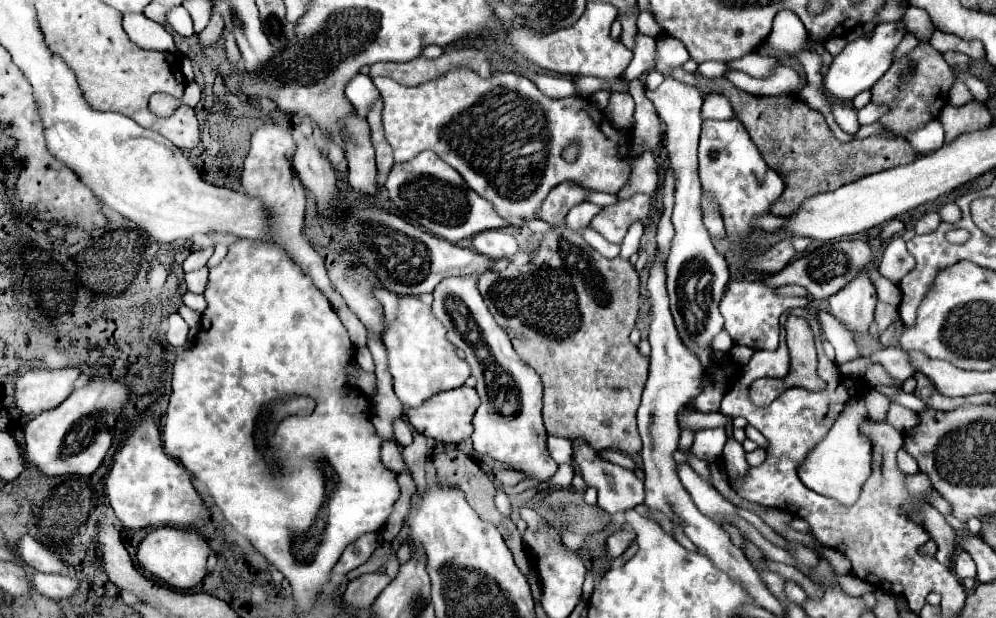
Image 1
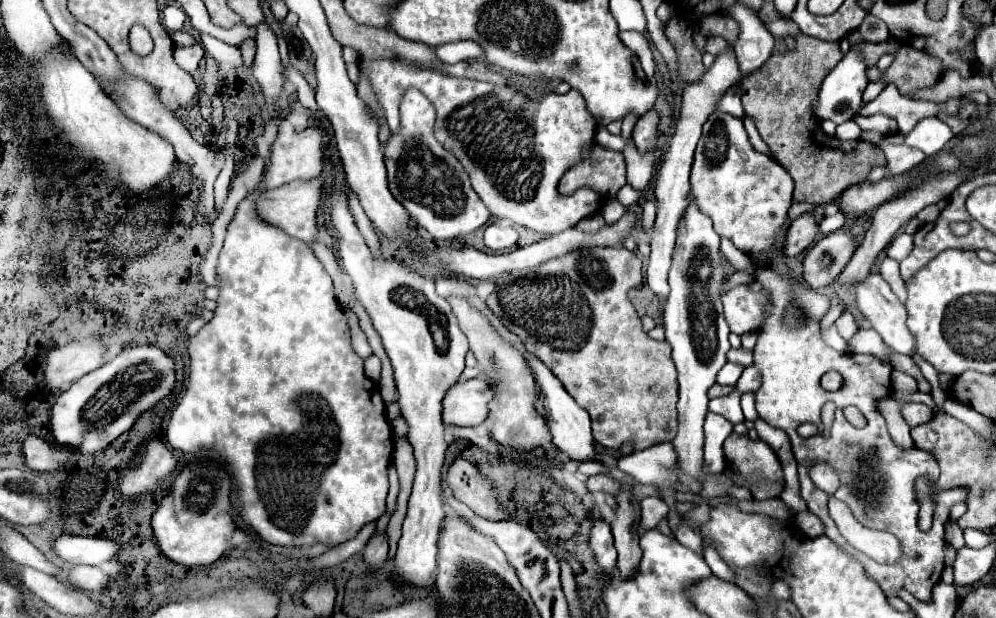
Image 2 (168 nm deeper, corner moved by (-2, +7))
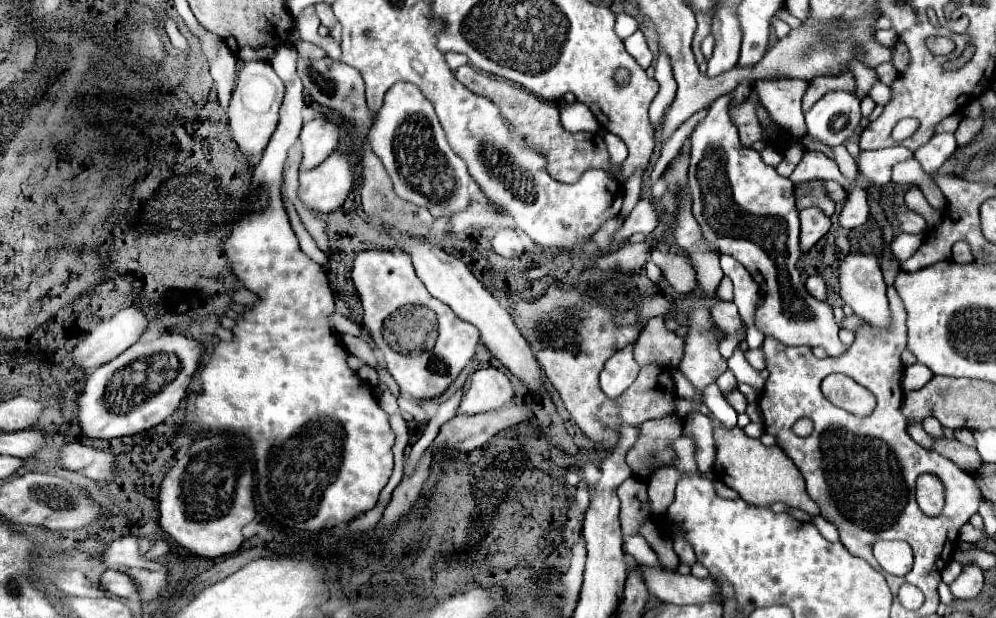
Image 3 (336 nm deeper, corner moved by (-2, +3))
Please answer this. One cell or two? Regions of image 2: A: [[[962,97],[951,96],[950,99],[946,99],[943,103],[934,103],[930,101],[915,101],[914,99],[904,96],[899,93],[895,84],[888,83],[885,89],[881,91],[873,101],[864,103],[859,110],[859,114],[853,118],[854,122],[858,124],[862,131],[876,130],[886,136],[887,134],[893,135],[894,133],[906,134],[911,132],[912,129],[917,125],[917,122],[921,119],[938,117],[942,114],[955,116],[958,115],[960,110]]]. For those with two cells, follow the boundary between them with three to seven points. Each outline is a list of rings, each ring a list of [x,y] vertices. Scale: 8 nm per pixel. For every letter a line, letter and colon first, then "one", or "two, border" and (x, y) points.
A: two, border (859, 114), (873, 115), (882, 112), (896, 122), (898, 131)

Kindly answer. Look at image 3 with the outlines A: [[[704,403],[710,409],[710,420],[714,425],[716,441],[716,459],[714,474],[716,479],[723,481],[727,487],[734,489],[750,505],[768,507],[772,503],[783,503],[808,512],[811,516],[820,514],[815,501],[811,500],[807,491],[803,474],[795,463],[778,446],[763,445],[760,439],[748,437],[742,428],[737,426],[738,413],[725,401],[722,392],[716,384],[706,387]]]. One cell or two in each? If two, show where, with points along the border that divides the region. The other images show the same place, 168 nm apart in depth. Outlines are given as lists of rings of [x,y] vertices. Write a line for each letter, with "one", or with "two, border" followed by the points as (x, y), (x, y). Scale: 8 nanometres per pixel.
A: two, border (710, 416), (725, 427), (736, 426)

